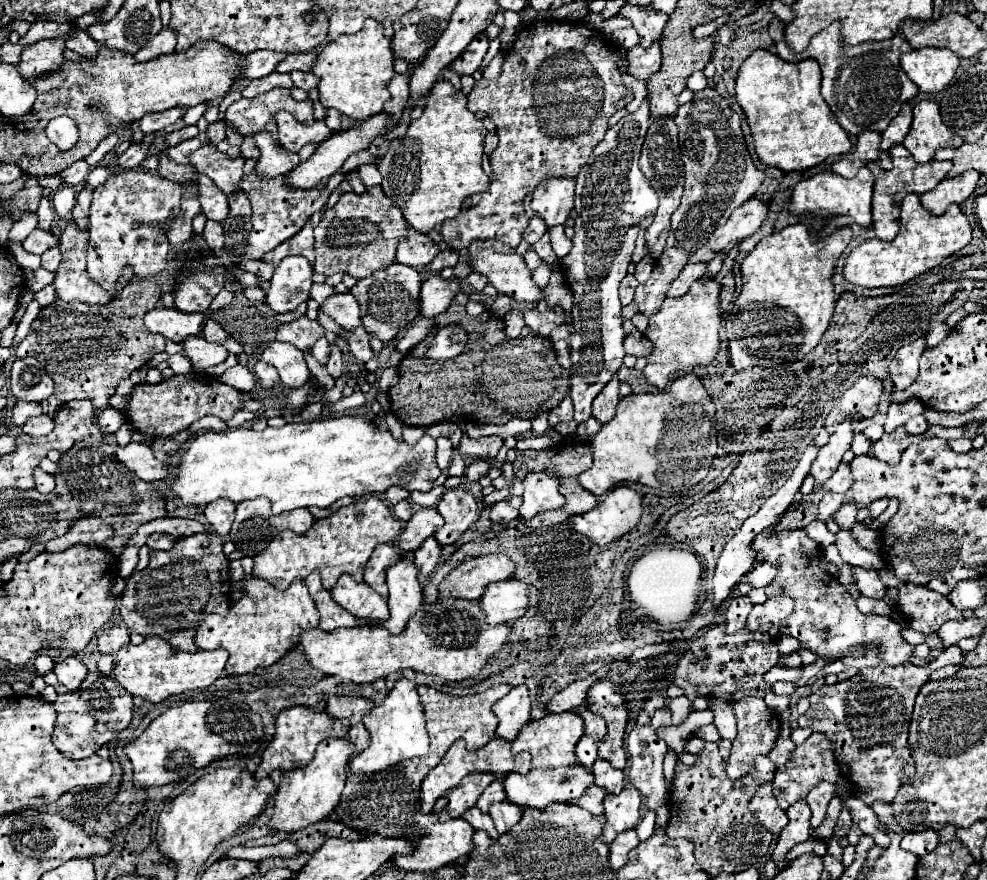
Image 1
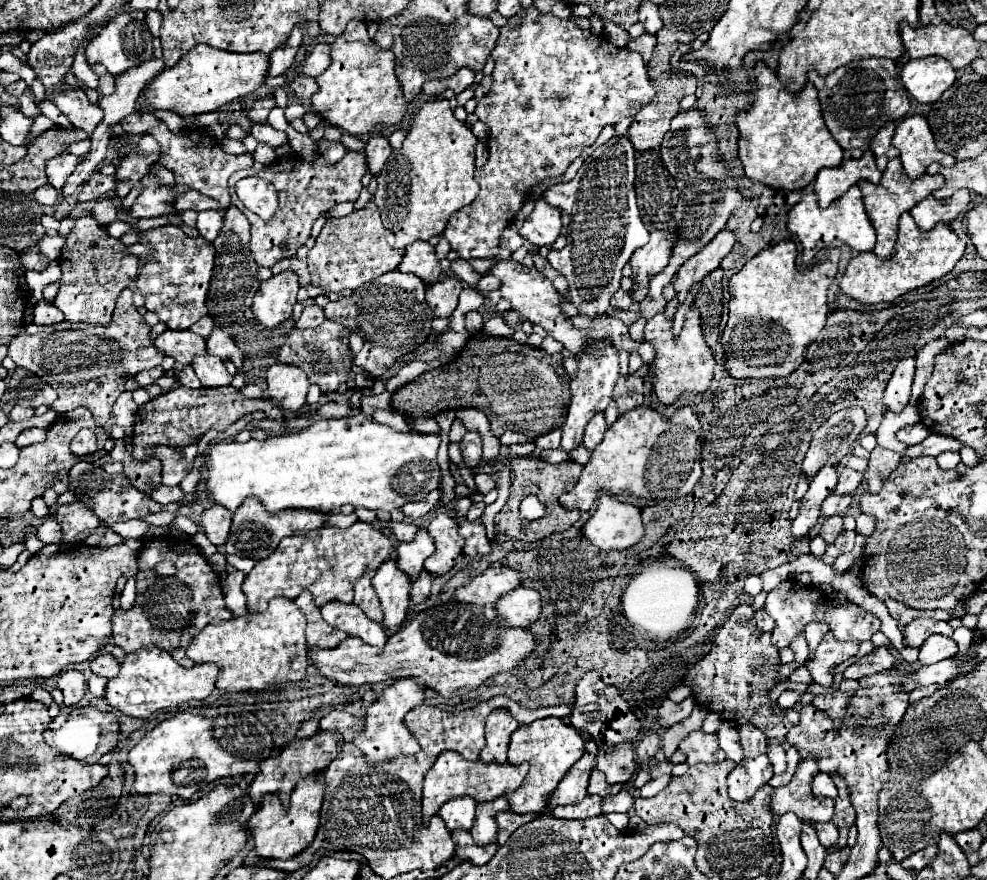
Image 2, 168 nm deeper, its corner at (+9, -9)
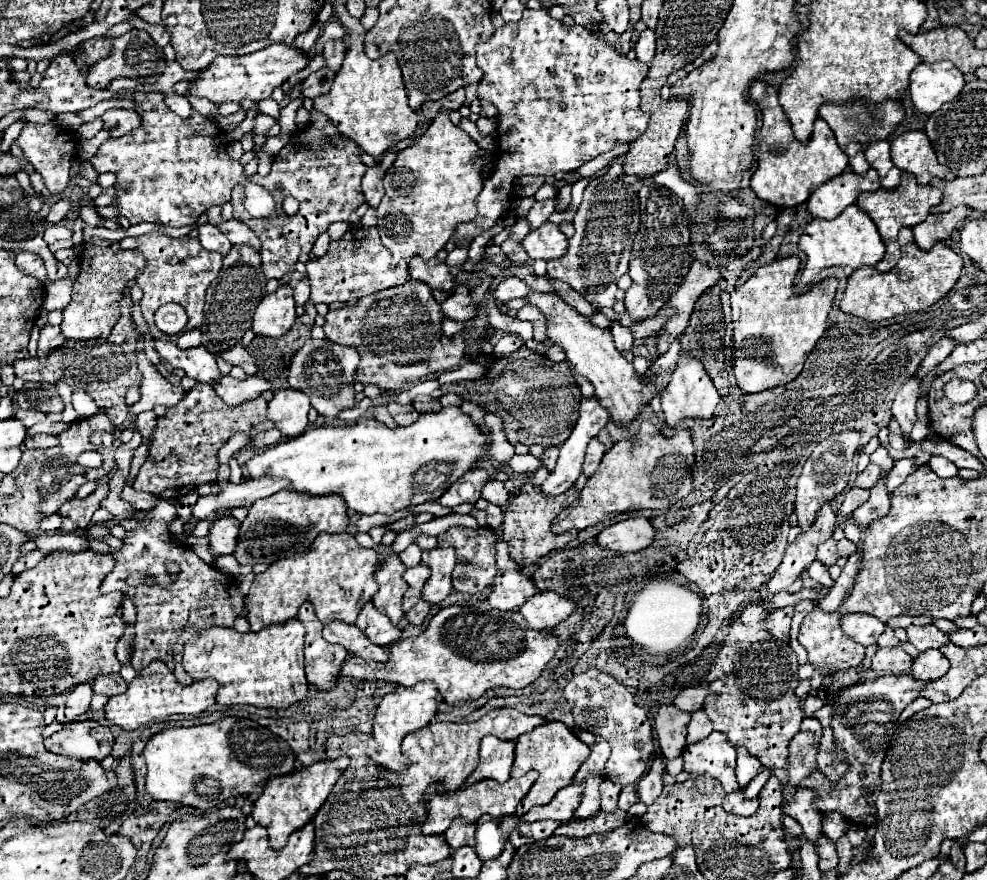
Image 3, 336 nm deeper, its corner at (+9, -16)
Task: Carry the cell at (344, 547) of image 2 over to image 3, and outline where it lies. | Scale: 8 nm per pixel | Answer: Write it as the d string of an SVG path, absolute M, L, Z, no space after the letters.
M320 534L306 554L294 554L294 556L276 560L274 564L270 564L270 568L266 572L256 574L250 594L246 596L246 610L248 610L246 620L250 622L250 632L260 632L262 628L266 628L270 624L286 624L288 620L296 618L302 602L312 602L314 612L322 624L330 624L334 620L354 624L362 606L366 602L370 602L378 590L378 582L374 580L374 572L376 572L378 564L380 564L380 560L378 560L376 550L362 548L354 540L354 536L350 536L350 534Z

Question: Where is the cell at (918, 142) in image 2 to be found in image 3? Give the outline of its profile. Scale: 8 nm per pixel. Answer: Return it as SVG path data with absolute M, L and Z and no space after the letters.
M912 130L912 132L904 132L898 138L894 138L894 142L892 142L892 162L894 162L896 168L912 172L916 176L918 184L928 184L930 178L934 178L934 176L938 176L942 180L954 180L956 178L946 166L938 164L936 154L934 154L934 150L930 146L930 140L924 136L924 132Z

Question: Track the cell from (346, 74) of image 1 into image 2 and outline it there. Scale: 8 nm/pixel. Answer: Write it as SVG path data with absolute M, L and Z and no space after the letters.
M352 21L346 27L346 33L332 43L330 57L332 57L330 67L322 75L316 77L316 83L320 85L320 89L310 99L312 109L324 121L332 123L334 127L338 127L338 129L342 129L342 131L346 131L350 135L360 137L360 135L378 131L378 127L382 127L382 129L392 127L404 117L404 113L406 113L406 99L402 95L400 83L396 79L396 73L394 73L394 55L390 55L390 51L378 49L378 45L374 45L374 41L366 33L366 25L364 23Z

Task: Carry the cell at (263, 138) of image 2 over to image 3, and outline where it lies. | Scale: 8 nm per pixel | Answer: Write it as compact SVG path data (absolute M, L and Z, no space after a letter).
M254 108L254 112L256 112L256 126L254 126L254 134L266 134L278 120L276 118L272 118L272 116L268 116L268 114L264 114L264 112L260 112L258 108Z

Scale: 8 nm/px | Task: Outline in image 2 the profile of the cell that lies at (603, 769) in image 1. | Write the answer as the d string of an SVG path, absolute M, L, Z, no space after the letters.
M594 769L590 773L590 785L588 785L588 793L590 795L606 797L606 795L616 795L620 789L622 789L622 785L610 785L610 783L606 783L606 779L602 777L602 773L598 773L598 769Z

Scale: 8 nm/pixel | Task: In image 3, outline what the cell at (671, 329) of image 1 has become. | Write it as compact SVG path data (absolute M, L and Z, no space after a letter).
M680 356L676 370L672 372L672 380L660 398L662 398L662 410L666 416L666 424L670 428L676 428L686 418L702 418L702 420L712 418L714 410L720 402L720 394L718 394L716 386L712 384L710 376L706 374L702 362L696 358L688 358L688 356Z

